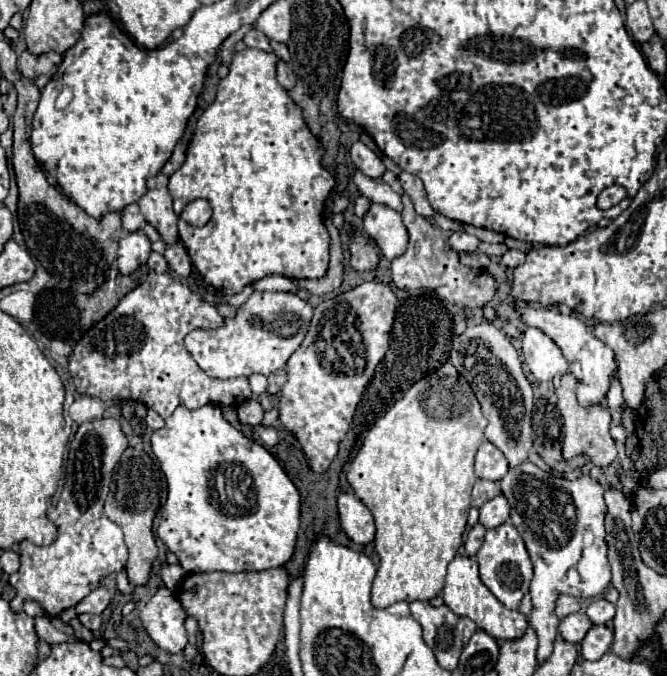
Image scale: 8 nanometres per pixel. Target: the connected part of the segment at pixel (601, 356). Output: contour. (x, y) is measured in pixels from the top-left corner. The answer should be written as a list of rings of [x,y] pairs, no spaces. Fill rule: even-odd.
[[[514,302],[514,308],[520,314],[520,320],[524,326],[534,326],[542,330],[544,334],[552,338],[552,342],[558,344],[564,358],[568,360],[568,372],[572,372],[578,380],[578,388],[576,388],[578,402],[580,404],[600,404],[610,386],[610,376],[614,374],[614,352],[610,352],[610,348],[606,348],[606,344],[602,344],[590,332],[590,328],[574,314],[564,316],[558,312],[558,308],[534,308],[526,302]]]

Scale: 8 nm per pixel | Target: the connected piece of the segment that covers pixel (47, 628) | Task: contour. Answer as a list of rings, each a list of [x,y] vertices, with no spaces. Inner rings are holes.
[[[38,614],[34,618],[34,622],[36,622],[36,634],[38,634],[38,638],[46,640],[48,644],[60,644],[60,642],[66,642],[66,640],[72,640],[72,638],[68,638],[68,634],[56,630],[52,626],[52,622],[44,614]]]

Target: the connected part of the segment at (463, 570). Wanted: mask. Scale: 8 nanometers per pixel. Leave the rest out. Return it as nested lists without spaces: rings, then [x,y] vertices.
[[[456,556],[448,564],[448,574],[446,574],[446,584],[442,590],[444,604],[458,616],[466,616],[476,622],[478,628],[494,636],[496,640],[514,640],[522,636],[528,628],[526,616],[522,616],[518,610],[508,610],[502,602],[496,600],[496,596],[482,584],[478,576],[478,562],[472,556]]]

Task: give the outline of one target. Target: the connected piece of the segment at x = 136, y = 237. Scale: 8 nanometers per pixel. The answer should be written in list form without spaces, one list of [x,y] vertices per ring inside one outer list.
[[[144,230],[128,232],[122,236],[120,246],[118,246],[118,268],[122,274],[134,272],[140,264],[148,260],[150,254],[150,240],[144,234]]]

